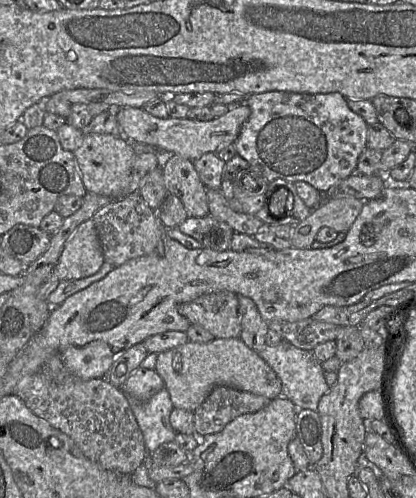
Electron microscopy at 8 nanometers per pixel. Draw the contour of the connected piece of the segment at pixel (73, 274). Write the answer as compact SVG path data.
M89 219L81 223L66 241L53 273L59 281L78 280L97 273L103 263L104 255L98 238L97 229L94 221Z

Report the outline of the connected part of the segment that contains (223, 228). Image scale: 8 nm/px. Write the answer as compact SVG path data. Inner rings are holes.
M211 215L188 217L178 228L182 233L200 242L204 248L215 251L229 250L235 233L226 222Z

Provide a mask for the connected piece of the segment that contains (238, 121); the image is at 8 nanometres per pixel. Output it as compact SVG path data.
M246 103L230 106L227 113L210 121L190 118L160 118L144 108L121 107L117 113L117 121L122 136L132 143L148 144L168 155L179 155L195 161L207 152L215 152L219 146L234 144L241 127L249 118L251 110Z

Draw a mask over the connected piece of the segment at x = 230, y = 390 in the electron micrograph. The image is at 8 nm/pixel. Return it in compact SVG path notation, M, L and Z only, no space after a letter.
M218 386L194 412L194 427L198 437L221 431L236 417L257 412L271 400L230 386Z

